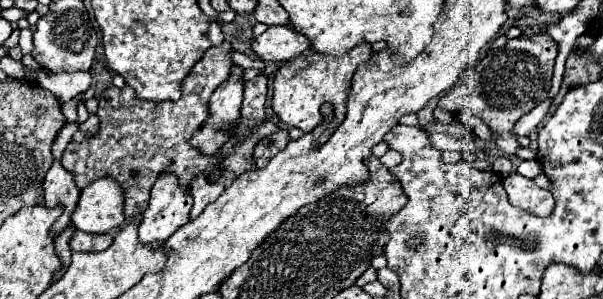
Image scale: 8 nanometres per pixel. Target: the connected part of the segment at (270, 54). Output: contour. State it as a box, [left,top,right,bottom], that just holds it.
[252,26,310,62]

